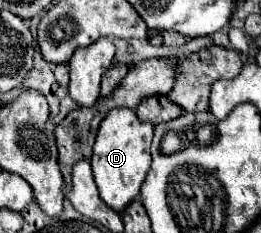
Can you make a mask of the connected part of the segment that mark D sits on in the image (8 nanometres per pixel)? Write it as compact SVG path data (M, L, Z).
M126 107L112 109L100 123L90 163L102 201L118 213L122 213L138 197L142 181L150 169L152 131L154 127L150 123L142 123L134 109Z

